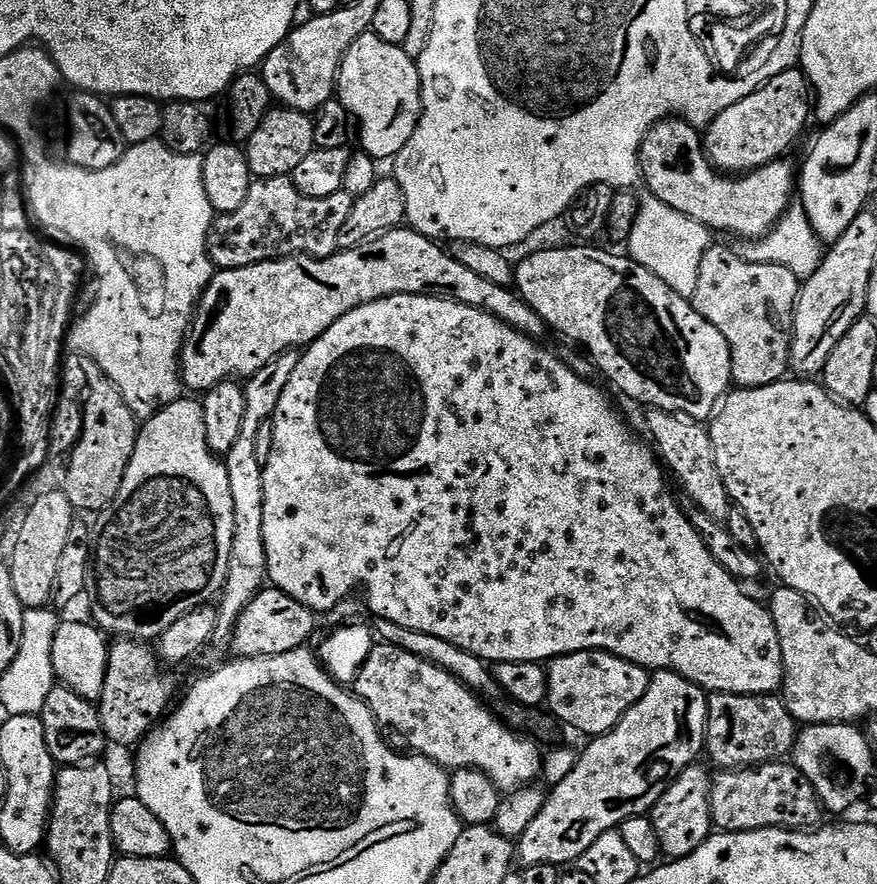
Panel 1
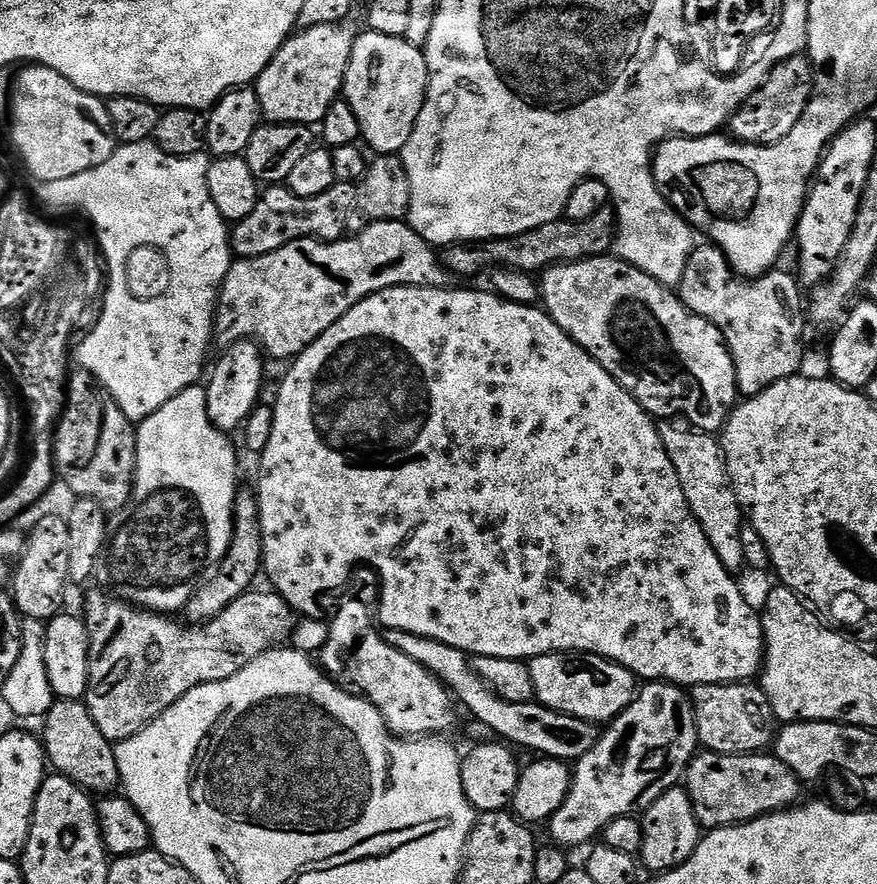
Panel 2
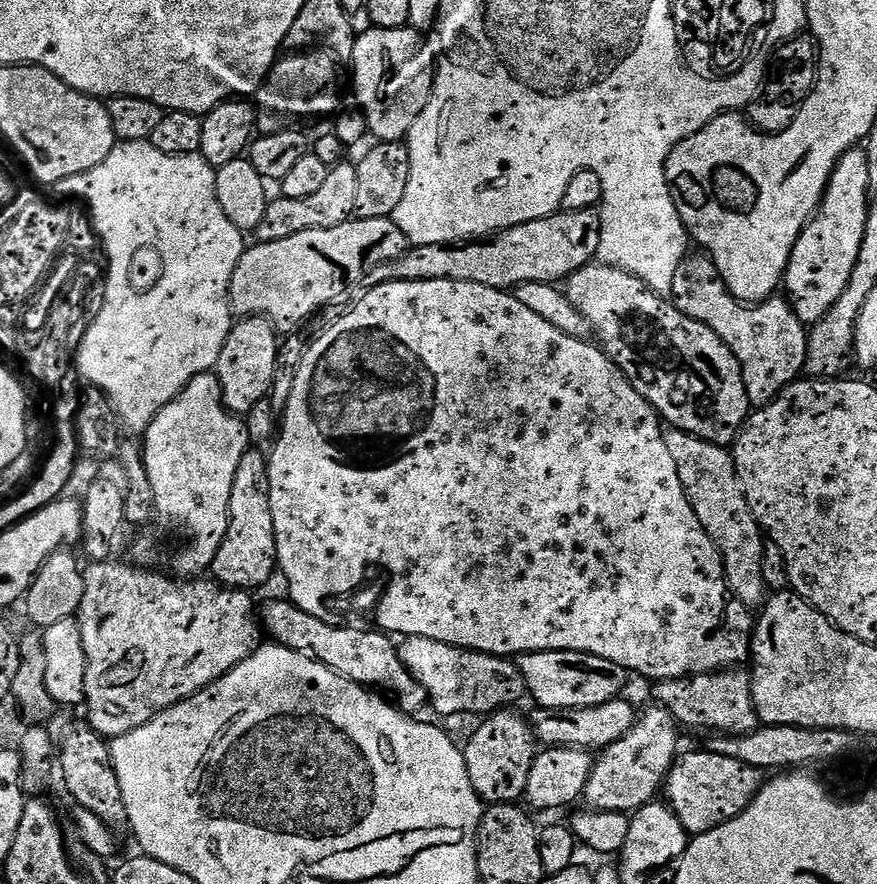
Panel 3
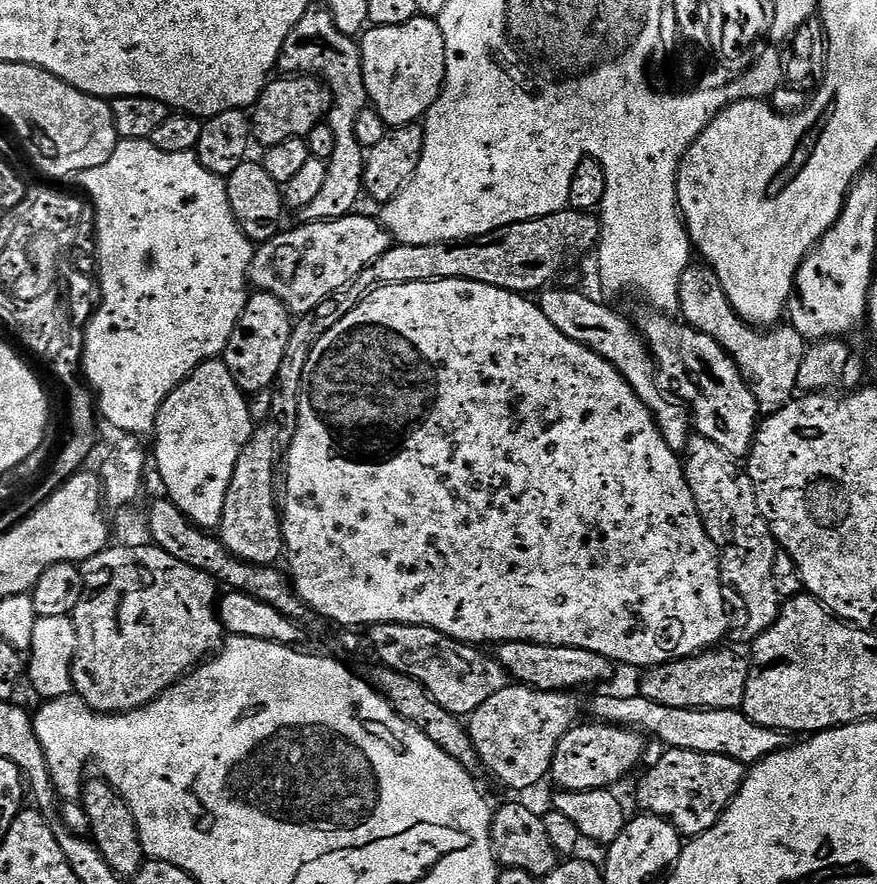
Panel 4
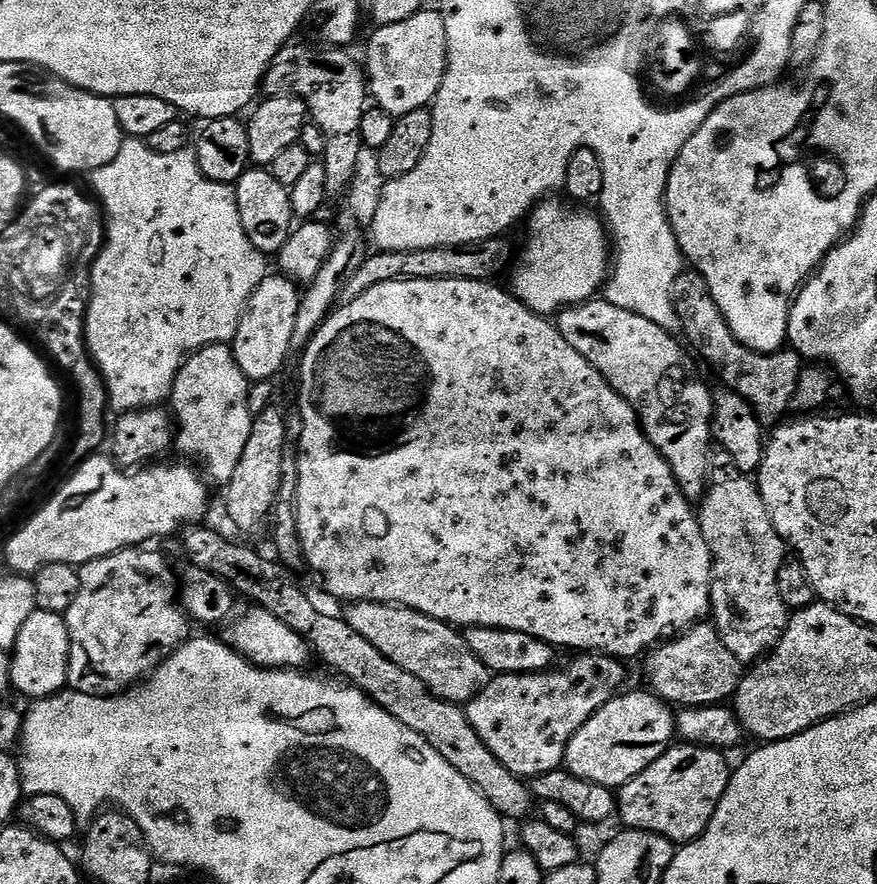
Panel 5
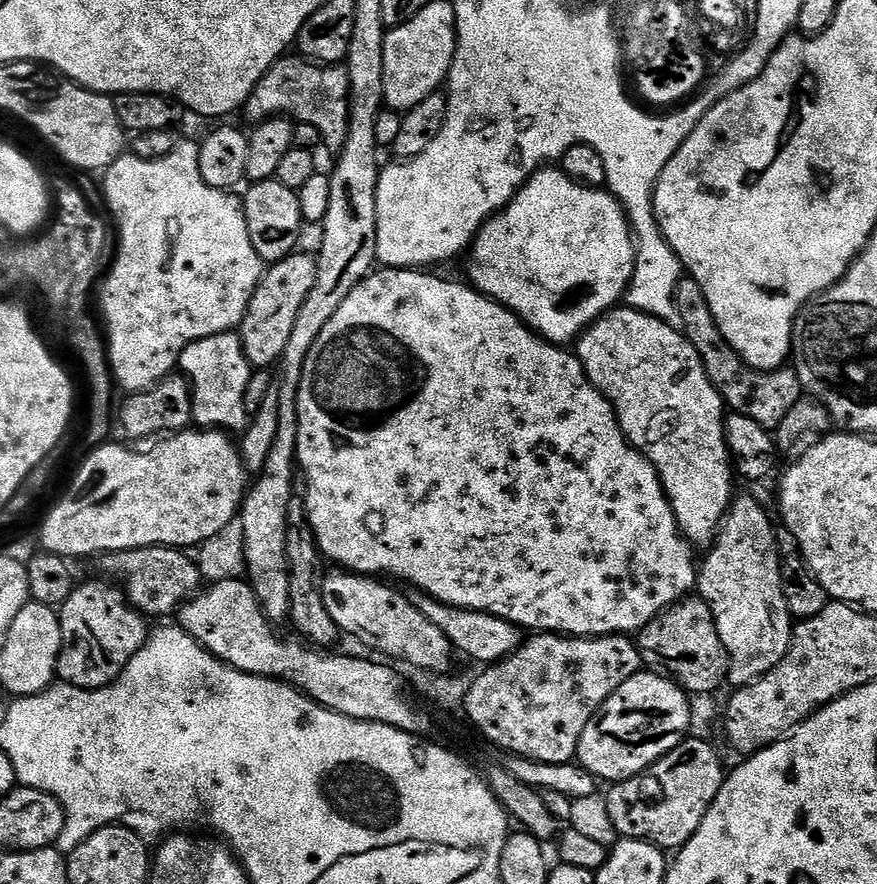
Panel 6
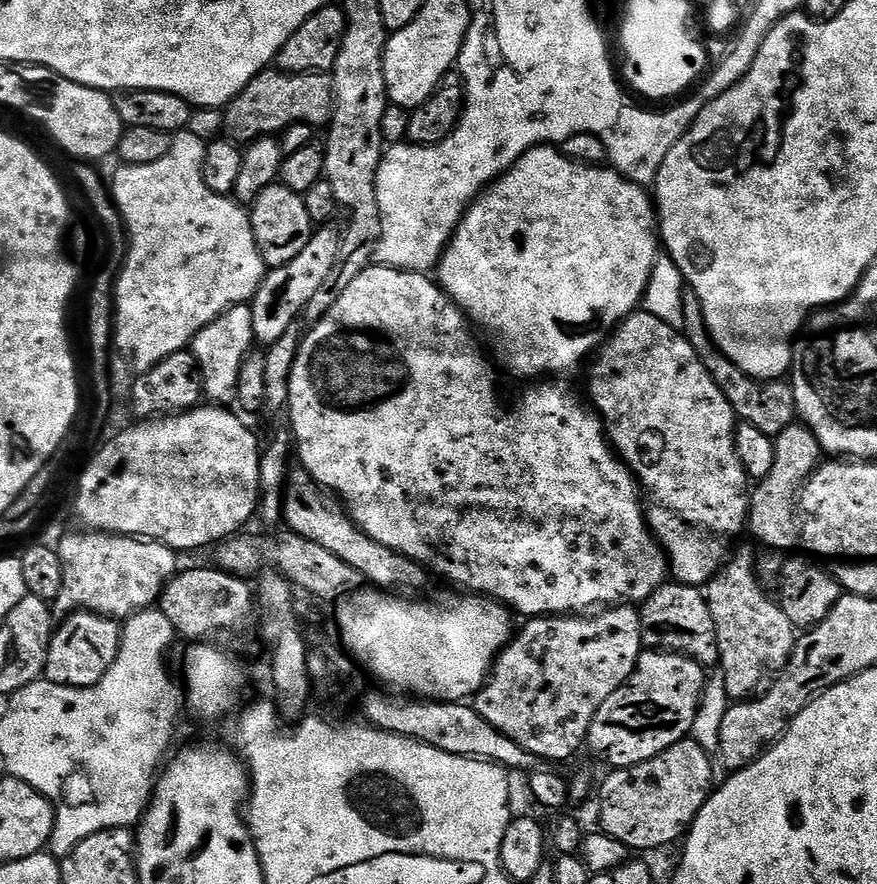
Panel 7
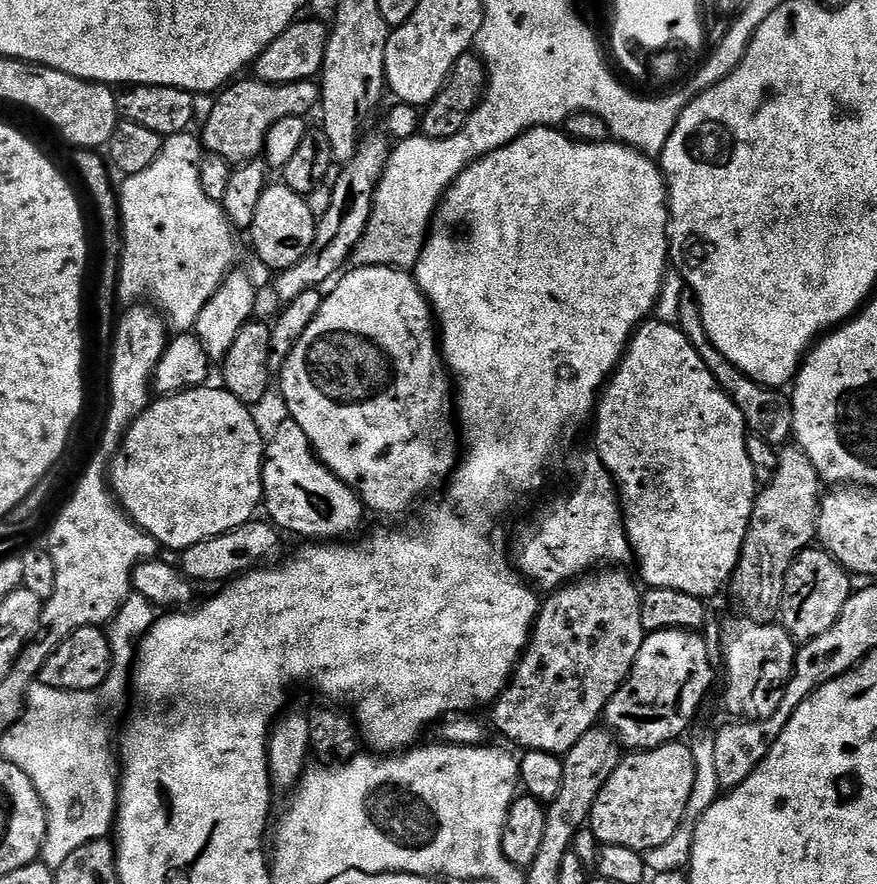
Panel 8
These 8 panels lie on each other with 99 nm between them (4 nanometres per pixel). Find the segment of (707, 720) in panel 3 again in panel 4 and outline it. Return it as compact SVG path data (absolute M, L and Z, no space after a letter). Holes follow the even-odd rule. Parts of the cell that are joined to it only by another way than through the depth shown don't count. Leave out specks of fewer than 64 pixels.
M709 650L697 656L671 660L656 668L649 668L640 680L639 695L662 706L675 708L709 708L710 710L743 709L749 661L732 652Z

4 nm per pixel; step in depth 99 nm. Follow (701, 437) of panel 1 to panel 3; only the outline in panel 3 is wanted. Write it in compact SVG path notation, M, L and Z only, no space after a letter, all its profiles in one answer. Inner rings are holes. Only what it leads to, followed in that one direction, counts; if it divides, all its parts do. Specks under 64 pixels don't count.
M669 431L664 441L678 466L678 478L686 498L706 534L716 543L720 557L724 559L724 579L733 597L744 604L759 609L766 600L766 589L762 578L762 558L766 547L766 536L760 523L748 505L740 473L736 471L736 460L723 444L712 444L687 432Z

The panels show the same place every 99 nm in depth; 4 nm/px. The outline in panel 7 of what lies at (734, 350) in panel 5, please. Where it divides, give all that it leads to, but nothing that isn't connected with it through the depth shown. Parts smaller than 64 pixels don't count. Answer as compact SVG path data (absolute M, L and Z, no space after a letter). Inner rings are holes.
M685 287L680 294L680 315L682 317L682 331L694 346L694 350L700 356L700 361L706 366L706 370L714 378L718 390L730 402L733 412L743 423L754 426L754 430L762 430L762 434L776 437L786 430L797 419L796 403L794 402L794 390L791 383L779 380L755 380L747 376L734 362L730 362L720 352L720 347L712 341L708 333L706 318L702 314L702 302L698 302L698 294L694 290Z

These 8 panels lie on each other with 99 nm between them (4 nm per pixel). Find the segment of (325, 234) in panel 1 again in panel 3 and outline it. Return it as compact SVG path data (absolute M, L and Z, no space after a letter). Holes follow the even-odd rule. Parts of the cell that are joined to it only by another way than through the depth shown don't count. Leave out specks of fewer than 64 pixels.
M341 162L328 169L326 182L310 198L272 198L269 199L268 209L262 217L262 222L256 227L255 239L259 243L278 242L282 238L291 238L294 234L302 234L302 230L318 230L319 228L333 228L342 226L345 222L353 219L356 207L354 198L358 194L358 174L356 165L352 162Z

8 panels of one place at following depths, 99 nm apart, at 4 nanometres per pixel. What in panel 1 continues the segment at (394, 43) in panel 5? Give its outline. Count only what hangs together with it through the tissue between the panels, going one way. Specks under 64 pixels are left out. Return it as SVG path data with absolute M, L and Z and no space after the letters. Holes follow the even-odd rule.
M370 30L365 32L363 36L352 43L350 50L346 50L346 54L340 63L340 71L336 74L334 83L334 92L338 97L338 101L347 112L347 115L360 127L360 144L359 147L367 152L369 156L377 161L383 162L384 159L391 157L394 152L394 144L392 148L392 132L391 128L395 126L396 119L400 116L400 111L404 108L404 99L408 96L408 79L417 75L416 65L408 55L404 53L403 47L390 42L382 42L382 38L378 38Z

